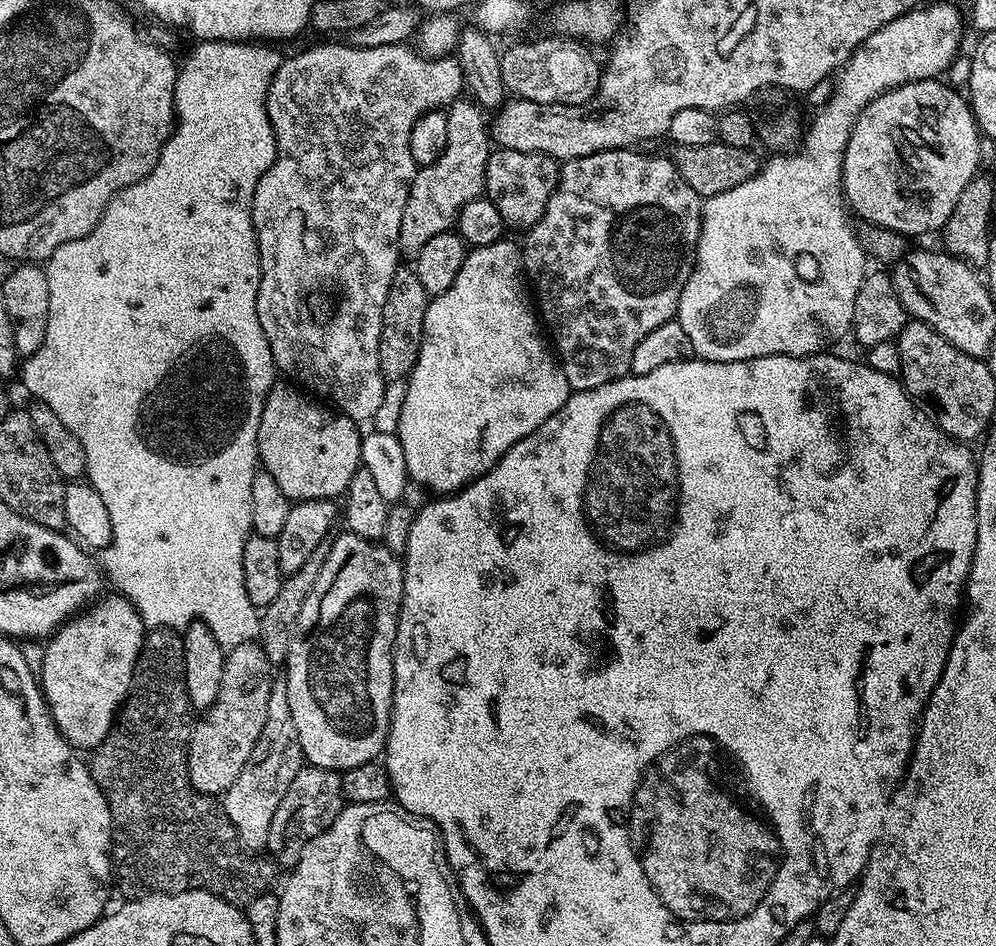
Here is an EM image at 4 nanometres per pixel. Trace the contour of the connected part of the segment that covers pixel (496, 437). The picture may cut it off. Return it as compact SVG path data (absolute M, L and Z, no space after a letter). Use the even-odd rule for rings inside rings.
M501 238L498 242L492 242L490 246L472 248L464 259L464 265L462 266L462 270L458 272L458 278L454 280L454 286L450 286L450 290L433 296L428 301L426 322L424 323L424 337L422 338L422 346L418 354L418 362L414 366L412 375L406 381L404 409L400 411L398 435L402 442L402 450L406 450L406 466L408 467L409 477L421 489L427 490L429 488L432 494L455 494L460 489L475 483L480 477L487 475L519 440L524 440L540 429L568 401L570 395L568 379L563 367L559 359L554 355L546 336L546 341L544 341L544 336L540 333L542 324L538 319L537 309L534 307L529 293L528 296L524 293L524 284L526 288L526 273L521 245L517 241L515 244L514 241L508 239Z

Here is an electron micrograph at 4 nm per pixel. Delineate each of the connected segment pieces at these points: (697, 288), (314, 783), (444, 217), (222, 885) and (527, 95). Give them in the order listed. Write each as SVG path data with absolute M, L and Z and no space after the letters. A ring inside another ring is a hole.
M927 4L912 9L905 16L894 18L886 26L882 26L882 30L870 34L870 38L866 38L866 42L862 42L862 46L858 46L858 50L854 50L854 54L844 63L844 67L839 69L838 75L835 77L832 97L815 113L817 116L813 118L812 125L809 128L807 125L799 147L787 154L773 155L776 156L773 160L765 159L760 172L754 174L754 178L742 182L742 186L734 186L734 190L726 190L726 194L710 196L703 201L704 216L700 220L700 241L696 247L696 265L692 268L692 273L686 282L680 305L676 311L682 330L686 330L686 334L690 337L692 351L699 359L713 360L714 362L738 362L739 360L762 358L763 356L811 356L823 353L827 349L824 348L827 344L832 344L835 340L842 339L844 335L847 337L851 333L852 319L854 318L854 298L858 298L858 290L866 275L866 267L864 268L866 253L860 244L857 229L854 224L852 228L851 222L848 221L850 212L846 207L844 198L844 151L850 142L852 128L858 122L862 110L866 110L866 106L870 102L874 102L874 98L878 98L903 84L937 79L952 67L952 61L961 51L960 39L964 36L964 24L966 28L965 17L963 20L959 10L952 4ZM799 256L809 256L820 267L820 280L807 280L800 273L800 268L796 265L796 259Z
M311 766L300 768L298 774L294 774L294 782L290 782L286 794L282 794L278 810L274 810L274 822L270 822L267 851L271 859L281 869L295 868L305 846L314 838L321 836L336 821L345 806L341 773L332 772L328 768Z
M461 98L447 105L446 111L446 150L433 164L417 167L406 198L406 210L402 210L400 255L404 258L415 258L430 238L453 231L466 202L479 200L485 195L484 179L490 151L490 124L487 119L484 121L485 109L471 98Z
M154 628L145 635L144 648L132 675L132 692L138 698L146 696L148 706L124 706L122 720L128 725L117 723L91 753L90 759L94 782L110 806L114 884L120 887L121 894L128 900L151 896L154 892L188 892L197 888L220 896L231 904L246 906L258 898L258 894L273 887L278 868L271 859L256 860L260 858L245 855L221 801L192 788L188 777L188 743L194 727L194 709L186 694L184 642L179 631Z
M555 38L516 44L500 57L504 87L513 97L543 104L584 104L600 89L601 65L579 40Z

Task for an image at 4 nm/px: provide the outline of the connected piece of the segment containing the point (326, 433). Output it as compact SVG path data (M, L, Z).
M273 384L264 403L258 426L258 450L263 471L278 482L282 494L293 502L343 497L350 486L350 478L354 478L362 466L362 432L356 429L359 428L357 421L288 384Z

